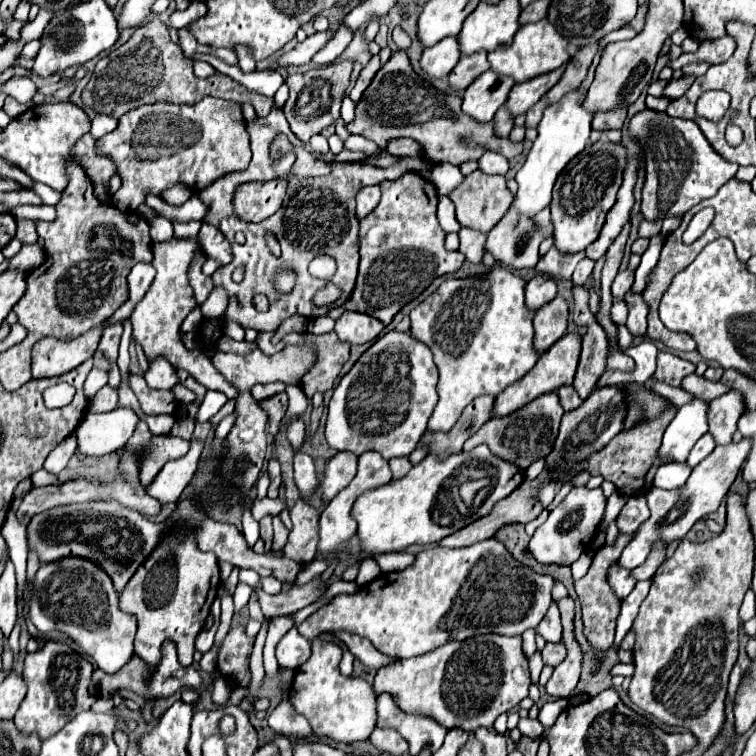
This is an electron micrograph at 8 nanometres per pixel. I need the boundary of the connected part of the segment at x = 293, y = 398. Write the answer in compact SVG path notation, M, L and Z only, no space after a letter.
M287 385L285 392L288 395L288 408L280 423L279 433L289 419L301 416L305 412L309 402L299 385Z

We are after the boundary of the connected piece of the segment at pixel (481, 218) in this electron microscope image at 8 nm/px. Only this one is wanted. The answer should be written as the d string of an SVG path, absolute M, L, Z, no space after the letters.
M480 169L464 177L464 181L448 197L456 207L456 221L460 223L460 227L470 227L484 233L488 233L506 215L514 201L502 175L484 175Z

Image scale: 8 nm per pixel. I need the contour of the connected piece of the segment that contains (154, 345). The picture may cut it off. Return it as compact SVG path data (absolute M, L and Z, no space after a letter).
M172 237L170 241L164 243L156 243L154 245L154 269L156 269L156 279L150 285L148 293L142 297L142 301L134 307L132 311L132 337L142 345L148 363L154 361L156 357L164 357L172 367L186 370L200 385L204 385L206 389L212 391L220 391L224 393L228 399L238 399L238 389L234 385L230 385L212 365L212 361L204 355L201 349L188 350L184 347L180 340L180 325L186 319L186 315L196 307L196 299L194 299L194 291L188 283L188 269L190 263L196 255L196 251L200 249L200 241L198 237L194 239L178 239Z

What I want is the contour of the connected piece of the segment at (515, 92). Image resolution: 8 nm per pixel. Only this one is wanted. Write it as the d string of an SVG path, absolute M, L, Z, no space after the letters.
M562 65L560 69L552 71L552 73L544 73L532 81L524 81L524 83L516 83L510 91L510 97L506 101L506 105L510 107L512 115L520 115L520 113L526 113L532 105L536 105L540 101L542 95L546 95L548 89L552 89L562 73L564 73L566 65Z

